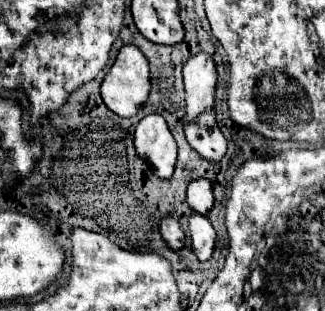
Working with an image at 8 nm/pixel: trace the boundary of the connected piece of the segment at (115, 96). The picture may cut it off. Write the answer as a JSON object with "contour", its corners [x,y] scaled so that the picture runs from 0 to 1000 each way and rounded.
{"contour":[[[406,141],[375,148],[357,199],[320,244],[308,302],[320,334],[375,379],[406,379],[443,341],[462,296],[449,180]]]}

